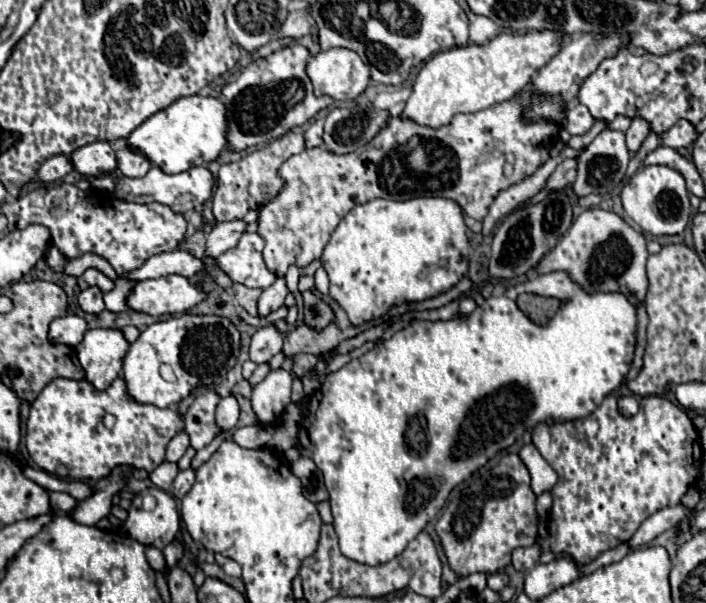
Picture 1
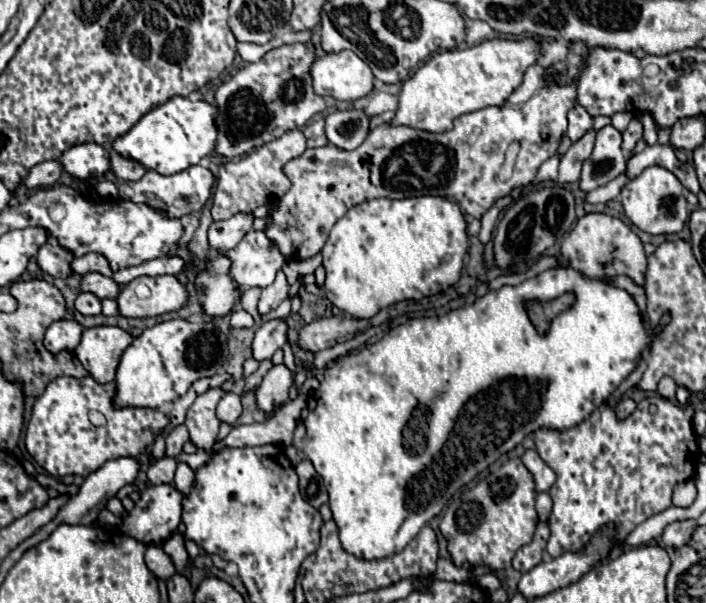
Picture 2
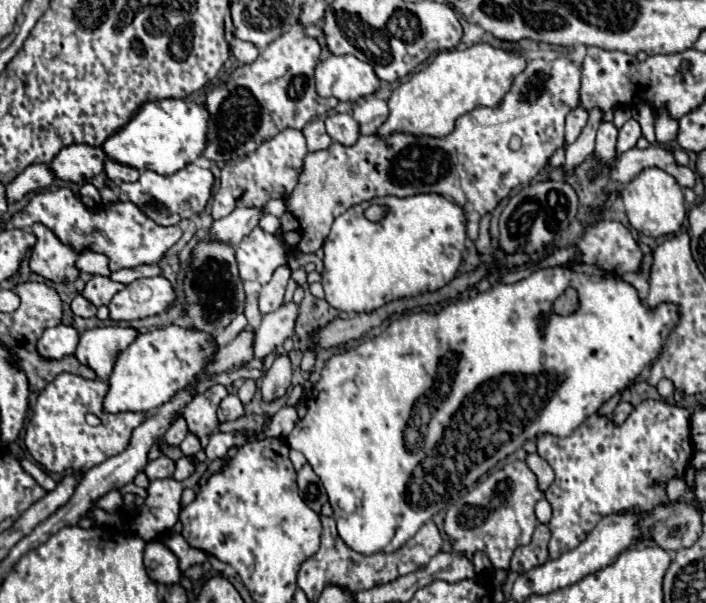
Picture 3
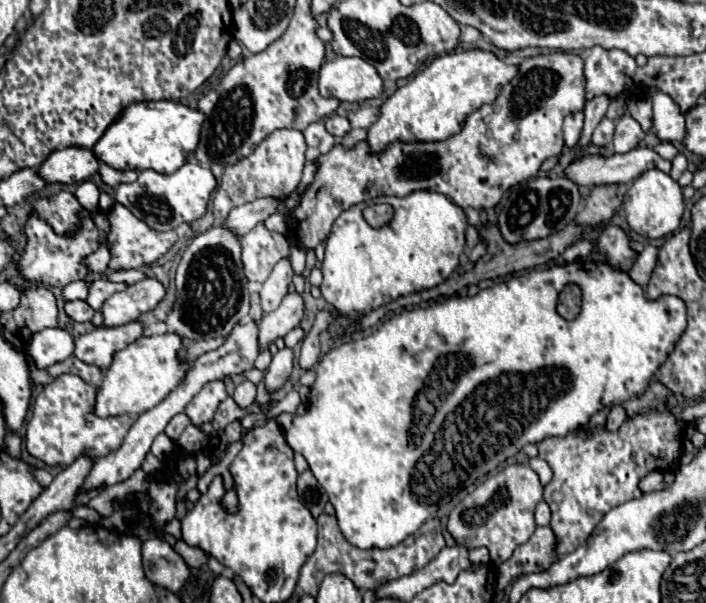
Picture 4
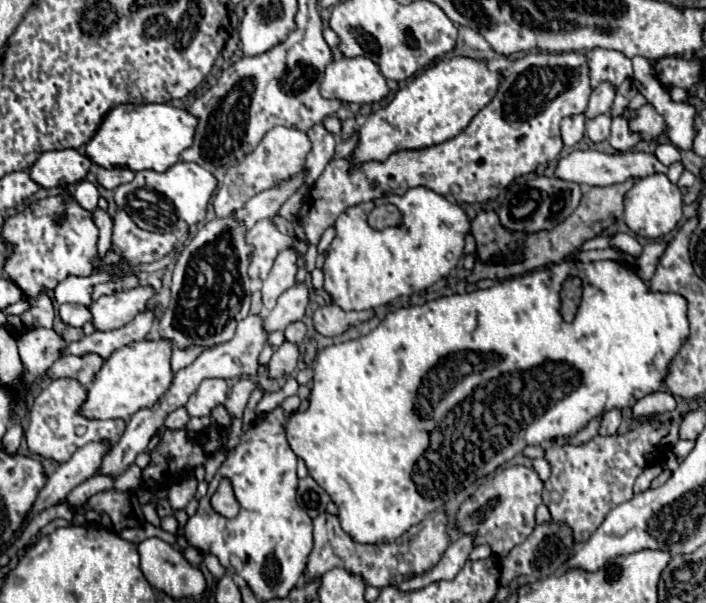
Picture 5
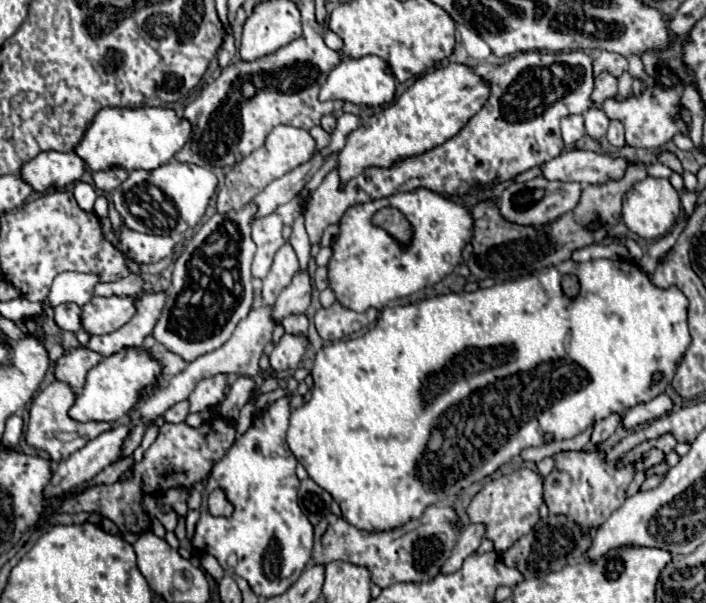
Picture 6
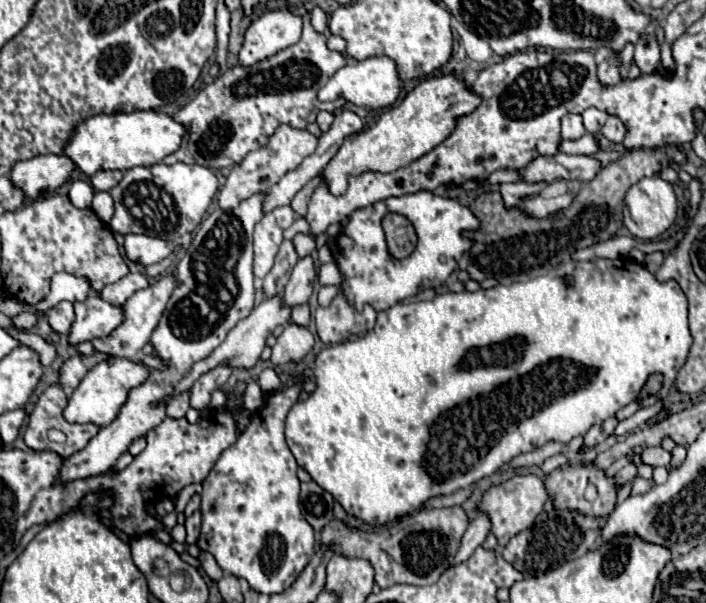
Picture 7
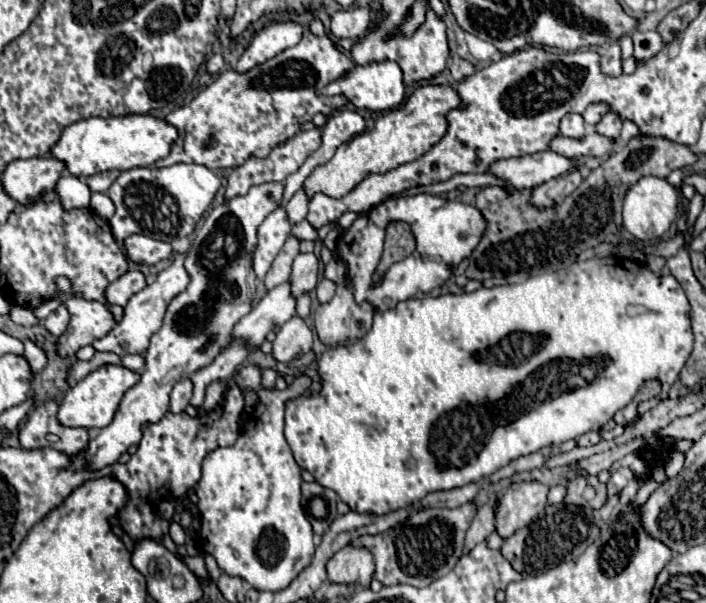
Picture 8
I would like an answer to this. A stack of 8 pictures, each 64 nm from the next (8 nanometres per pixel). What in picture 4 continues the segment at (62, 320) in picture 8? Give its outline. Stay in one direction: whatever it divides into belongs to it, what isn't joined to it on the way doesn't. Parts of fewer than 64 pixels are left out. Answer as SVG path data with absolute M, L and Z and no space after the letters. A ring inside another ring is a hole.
M72 300L72 302L66 302L64 306L66 314L76 320L76 322L86 322L86 320L92 320L94 316L94 310L84 302L84 300Z

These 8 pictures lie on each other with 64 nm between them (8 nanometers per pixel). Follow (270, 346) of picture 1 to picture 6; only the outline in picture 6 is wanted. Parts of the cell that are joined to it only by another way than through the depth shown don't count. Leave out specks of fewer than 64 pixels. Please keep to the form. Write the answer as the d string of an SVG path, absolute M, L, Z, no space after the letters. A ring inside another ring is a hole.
M298 272L292 282L280 292L274 310L272 310L272 322L282 324L286 316L292 314L304 314L310 304L310 276L308 272Z

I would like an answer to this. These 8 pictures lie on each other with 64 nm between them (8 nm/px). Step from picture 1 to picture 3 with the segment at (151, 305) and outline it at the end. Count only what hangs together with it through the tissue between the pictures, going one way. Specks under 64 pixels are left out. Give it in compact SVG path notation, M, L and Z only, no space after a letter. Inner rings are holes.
M164 276L134 280L110 300L112 320L138 320L166 312L176 300L176 290Z

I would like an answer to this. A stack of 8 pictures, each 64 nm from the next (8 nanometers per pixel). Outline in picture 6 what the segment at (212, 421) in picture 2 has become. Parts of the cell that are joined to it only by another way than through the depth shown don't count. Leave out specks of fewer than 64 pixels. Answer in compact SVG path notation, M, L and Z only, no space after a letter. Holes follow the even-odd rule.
M224 374L200 380L198 386L194 388L192 396L188 398L190 412L206 412L206 410L212 410L214 406L218 406L226 396L226 386L228 384L226 384Z

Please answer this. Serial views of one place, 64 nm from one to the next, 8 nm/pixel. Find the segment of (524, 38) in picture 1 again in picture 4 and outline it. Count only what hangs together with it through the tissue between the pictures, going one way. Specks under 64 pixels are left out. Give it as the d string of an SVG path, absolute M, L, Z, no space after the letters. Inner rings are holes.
M480 48L436 56L404 86L396 88L394 96L382 104L380 116L368 128L366 140L374 152L384 150L386 144L396 140L446 140L456 134L456 124L462 124L470 112L482 104L494 104L500 88L504 88L518 70L518 64L506 64L496 54Z

